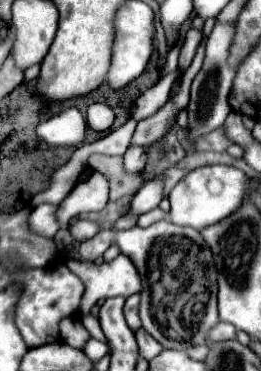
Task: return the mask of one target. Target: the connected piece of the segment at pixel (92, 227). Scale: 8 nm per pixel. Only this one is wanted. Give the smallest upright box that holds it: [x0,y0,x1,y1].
[69,219,98,241]

